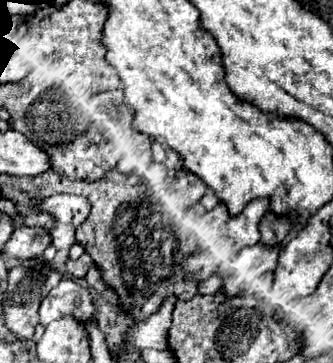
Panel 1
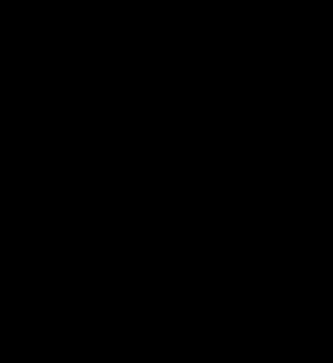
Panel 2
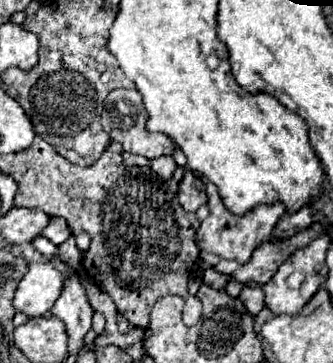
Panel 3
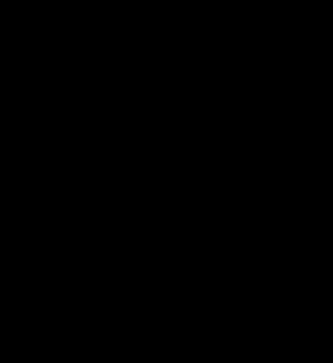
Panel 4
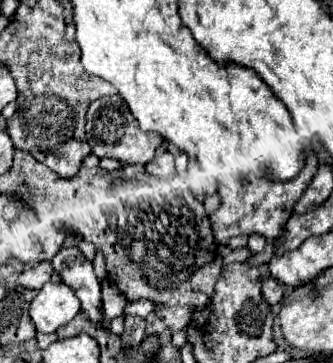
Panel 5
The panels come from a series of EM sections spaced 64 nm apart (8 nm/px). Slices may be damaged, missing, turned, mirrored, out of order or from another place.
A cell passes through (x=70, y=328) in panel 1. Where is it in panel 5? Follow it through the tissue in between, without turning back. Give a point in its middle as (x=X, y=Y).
(x=75, y=361)

